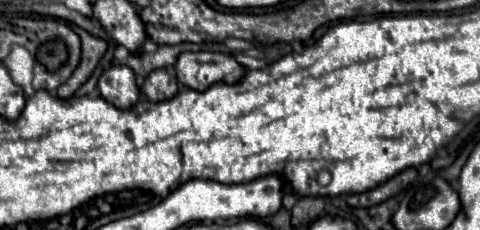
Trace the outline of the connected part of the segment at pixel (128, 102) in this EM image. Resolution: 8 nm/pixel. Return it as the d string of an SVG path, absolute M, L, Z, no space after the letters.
M109 66L103 70L103 74L97 80L97 88L101 92L101 98L115 104L121 110L127 110L135 106L141 92L135 84L133 70L127 66Z

